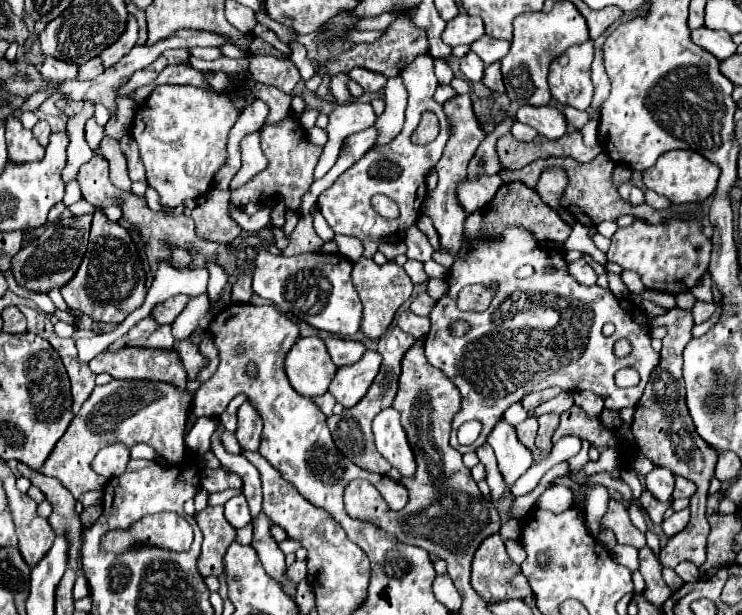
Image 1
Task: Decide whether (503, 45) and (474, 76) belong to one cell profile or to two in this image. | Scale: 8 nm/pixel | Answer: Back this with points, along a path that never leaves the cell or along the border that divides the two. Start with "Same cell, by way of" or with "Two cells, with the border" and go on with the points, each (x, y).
Two cells, with the border (470, 51), (475, 52), (475, 54), (477, 54), (477, 56), (479, 56), (479, 58), (481, 58), (481, 60), (484, 62), (484, 65), (486, 67)

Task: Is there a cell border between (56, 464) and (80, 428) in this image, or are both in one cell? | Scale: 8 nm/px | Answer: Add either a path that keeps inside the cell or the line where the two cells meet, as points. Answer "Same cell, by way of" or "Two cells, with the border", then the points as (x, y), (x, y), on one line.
Same cell, by way of (72, 445)

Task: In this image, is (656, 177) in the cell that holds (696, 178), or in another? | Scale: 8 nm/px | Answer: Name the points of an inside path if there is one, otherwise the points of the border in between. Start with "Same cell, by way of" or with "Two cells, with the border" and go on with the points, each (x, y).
Same cell, by way of (675, 189)

